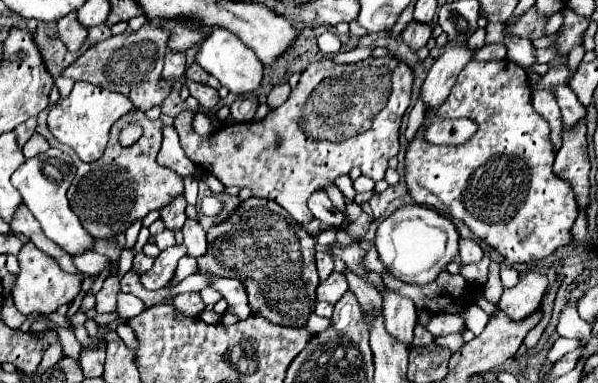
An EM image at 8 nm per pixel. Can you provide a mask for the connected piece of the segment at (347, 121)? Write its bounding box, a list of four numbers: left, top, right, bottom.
[174,55,414,225]

